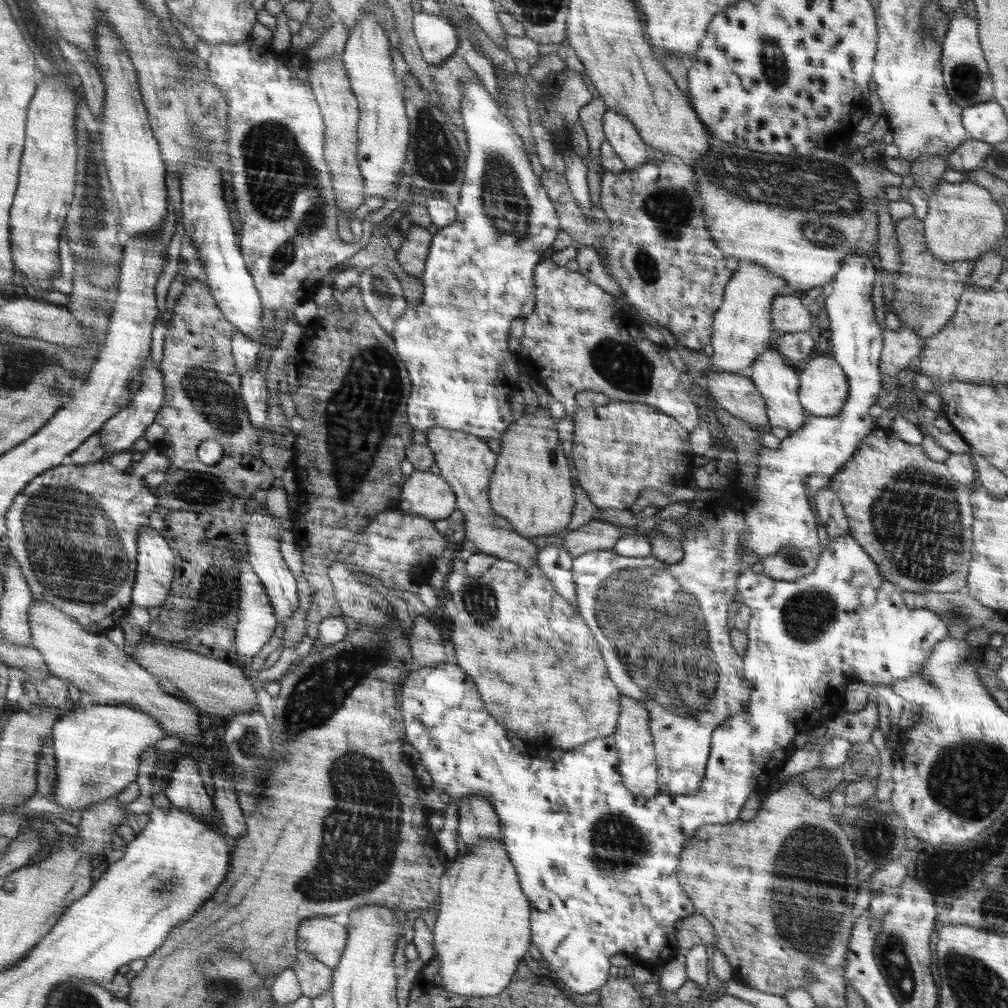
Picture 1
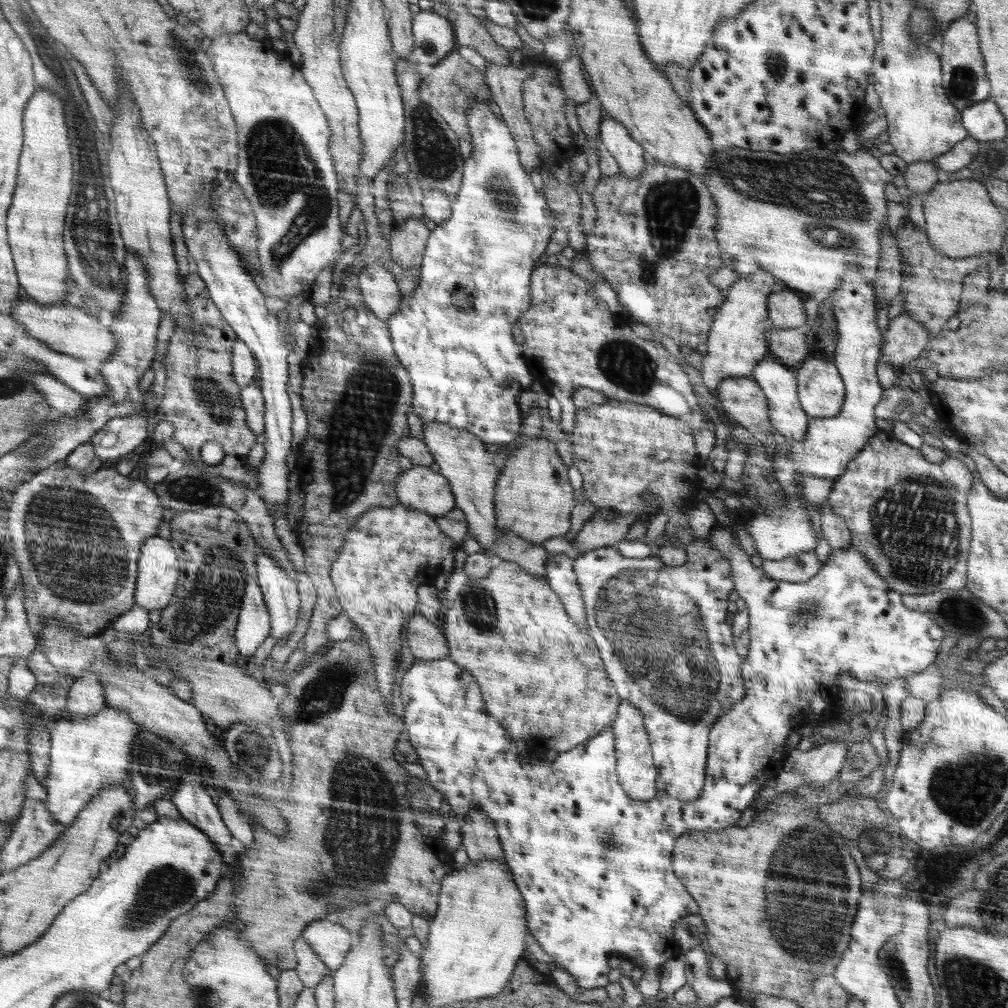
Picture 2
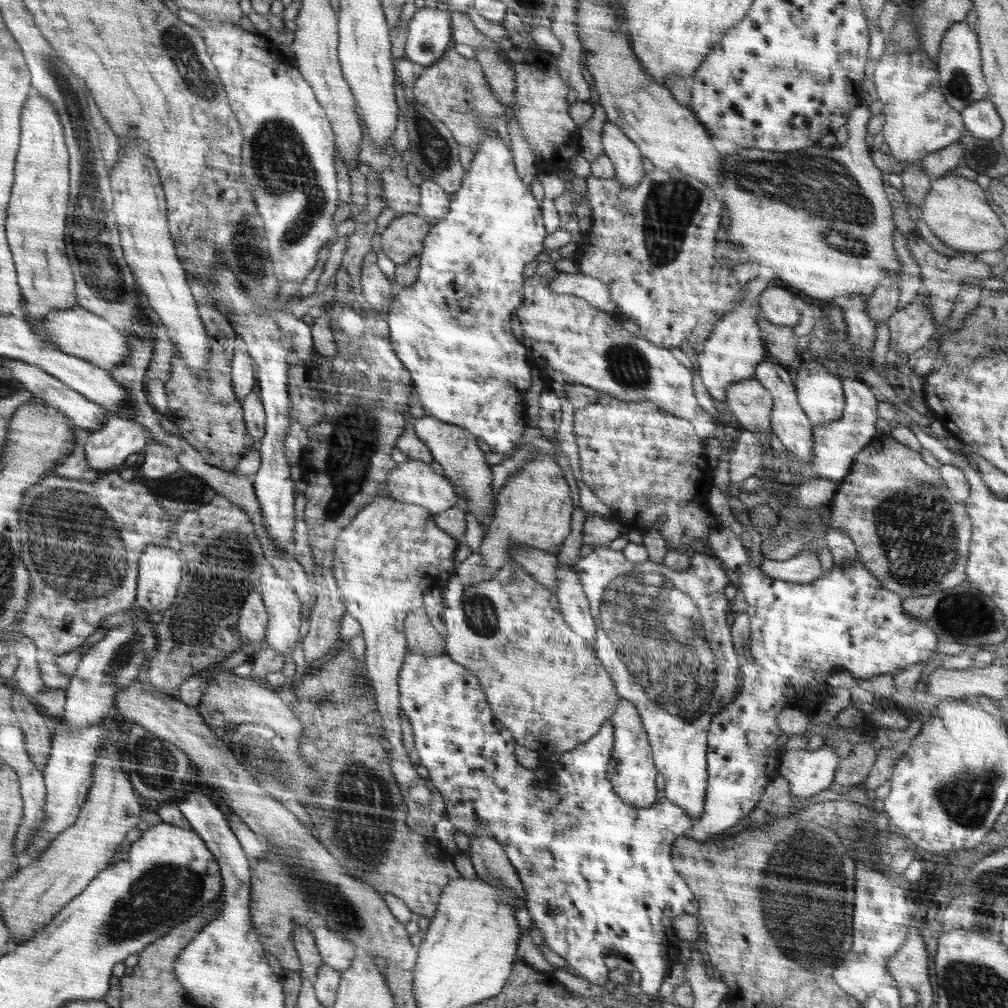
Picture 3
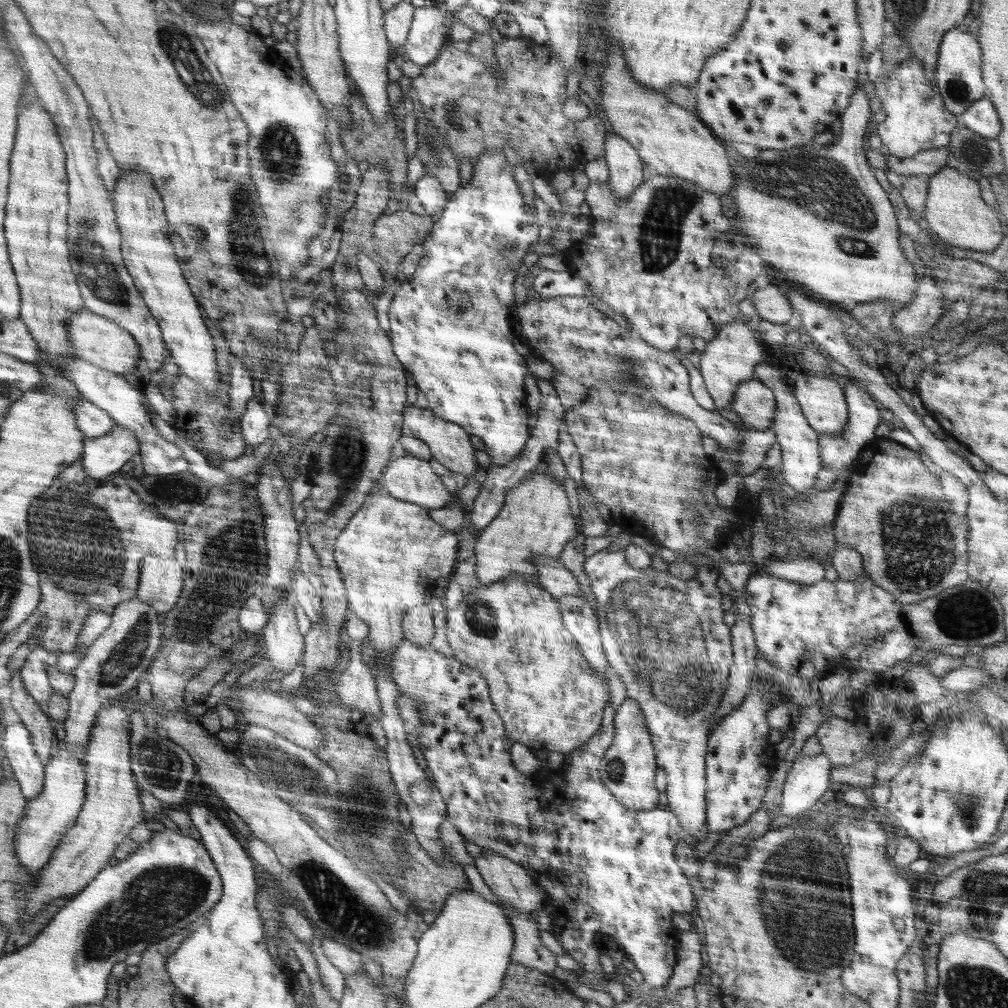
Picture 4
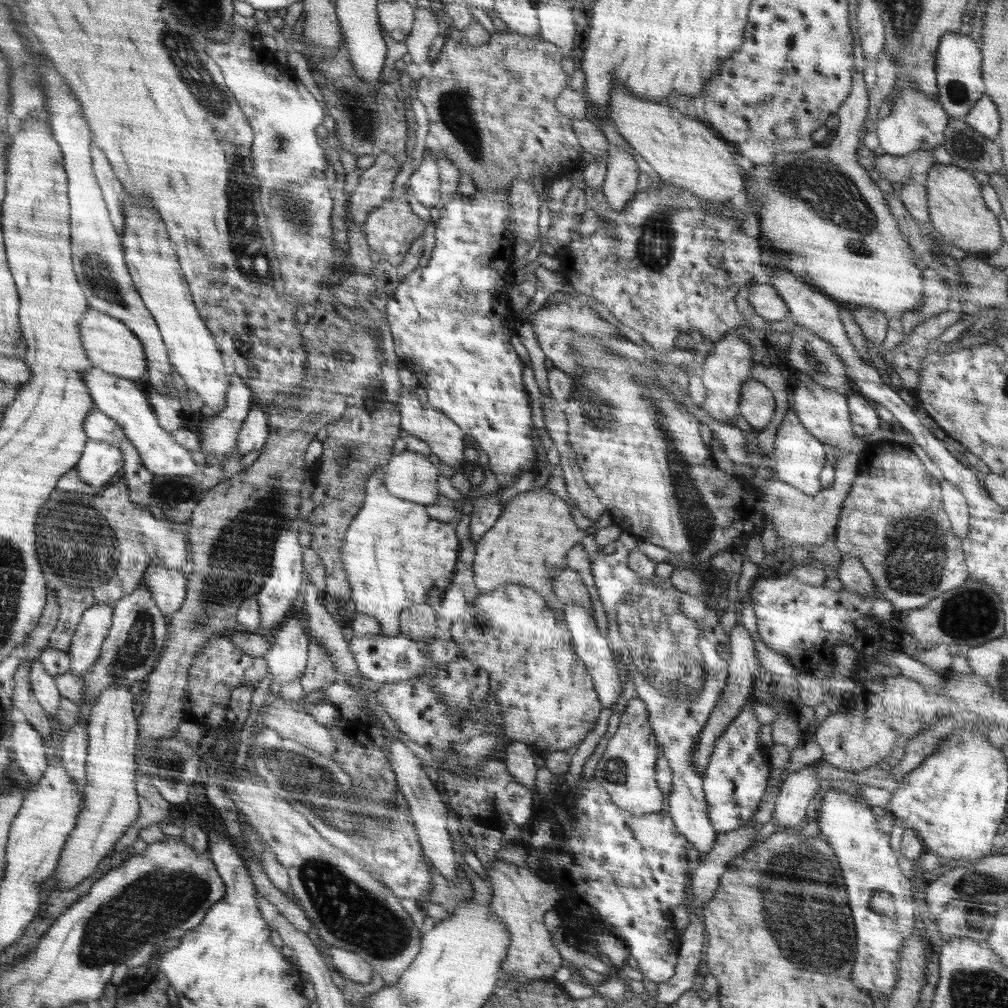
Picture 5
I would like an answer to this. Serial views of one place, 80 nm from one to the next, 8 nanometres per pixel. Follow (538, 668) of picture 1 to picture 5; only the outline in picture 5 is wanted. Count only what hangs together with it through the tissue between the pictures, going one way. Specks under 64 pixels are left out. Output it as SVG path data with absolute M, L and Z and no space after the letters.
M509 584L493 592L480 593L475 601L466 604L464 614L452 622L446 634L459 645L464 660L478 664L488 672L491 694L499 701L503 736L509 742L522 742L541 753L566 751L586 738L604 711L592 684L592 677L584 668L582 660L574 654L570 636L556 622L556 616L546 606L546 601L532 588Z

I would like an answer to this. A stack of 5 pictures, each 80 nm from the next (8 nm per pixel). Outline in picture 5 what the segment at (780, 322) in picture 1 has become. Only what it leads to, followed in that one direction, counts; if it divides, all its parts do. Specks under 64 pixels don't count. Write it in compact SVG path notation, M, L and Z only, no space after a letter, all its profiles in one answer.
M763 282L752 283L748 302L756 314L766 321L782 321L790 315L787 304L778 291L772 285Z

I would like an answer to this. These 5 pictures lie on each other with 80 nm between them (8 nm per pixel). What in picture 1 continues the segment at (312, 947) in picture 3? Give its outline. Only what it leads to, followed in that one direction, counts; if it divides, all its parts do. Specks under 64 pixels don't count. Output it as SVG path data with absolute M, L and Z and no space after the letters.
M298 950L298 959L293 969L300 983L302 994L313 999L331 990L332 969L311 954Z

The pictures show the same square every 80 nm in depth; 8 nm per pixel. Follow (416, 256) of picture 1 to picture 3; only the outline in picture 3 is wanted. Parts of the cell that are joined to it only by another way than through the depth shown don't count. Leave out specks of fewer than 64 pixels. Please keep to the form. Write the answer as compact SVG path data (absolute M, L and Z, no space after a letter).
M422 214L398 216L382 232L381 248L396 265L406 264L422 254L431 227L429 219Z

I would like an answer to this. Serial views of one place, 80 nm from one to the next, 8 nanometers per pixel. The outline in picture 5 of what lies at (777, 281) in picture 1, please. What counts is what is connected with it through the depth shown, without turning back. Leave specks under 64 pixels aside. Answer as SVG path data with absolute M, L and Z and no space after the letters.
M733 329L728 334L714 342L714 346L701 365L699 373L706 388L704 407L708 414L723 423L731 423L732 417L739 414L739 402L742 386L752 378L752 348L740 338L740 331Z

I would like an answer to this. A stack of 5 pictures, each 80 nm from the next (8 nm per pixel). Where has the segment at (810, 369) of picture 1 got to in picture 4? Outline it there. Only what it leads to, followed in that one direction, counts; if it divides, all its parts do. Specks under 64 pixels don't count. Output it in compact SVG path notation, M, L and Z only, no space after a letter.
M805 371L794 384L793 397L818 434L841 435L848 422L842 382Z

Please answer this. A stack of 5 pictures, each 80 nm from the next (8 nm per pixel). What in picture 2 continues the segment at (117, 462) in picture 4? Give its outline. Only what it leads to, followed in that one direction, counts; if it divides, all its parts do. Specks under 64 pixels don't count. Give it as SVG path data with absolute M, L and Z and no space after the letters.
M140 413L116 417L95 432L89 443L102 466L111 466L106 462L116 462L146 440L149 427L146 420L150 418Z

